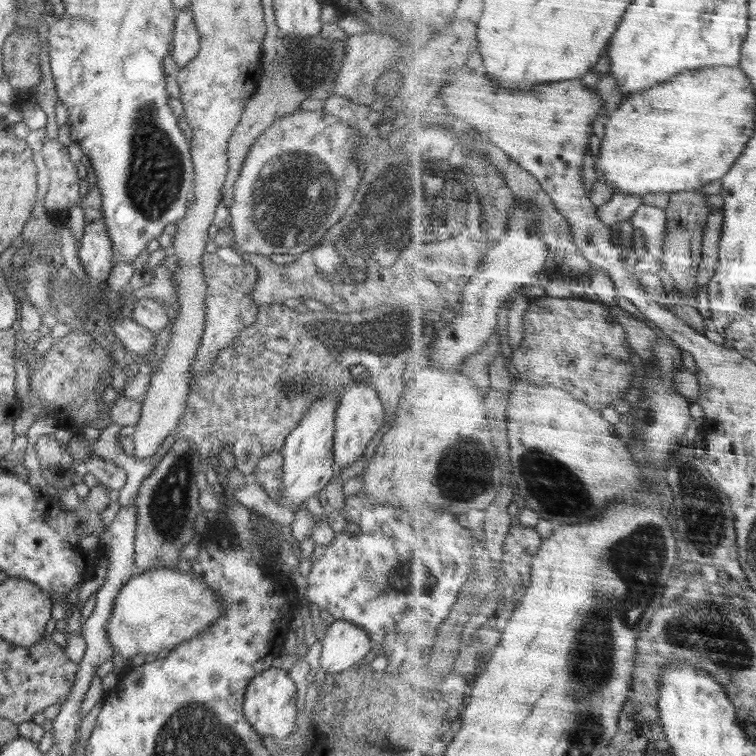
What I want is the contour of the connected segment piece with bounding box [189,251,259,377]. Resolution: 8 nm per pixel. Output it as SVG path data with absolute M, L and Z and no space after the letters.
M204 251L201 267L206 283L206 326L200 339L198 354L190 366L191 376L204 374L214 363L220 349L226 349L240 332L251 326L257 318L257 306L252 300L252 291L258 280L257 269L248 261L235 267L225 263L216 255Z

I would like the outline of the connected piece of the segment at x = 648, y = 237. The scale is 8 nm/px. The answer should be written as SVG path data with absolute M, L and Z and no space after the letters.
M642 204L634 212L630 221L633 227L642 230L648 253L659 257L662 262L661 267L664 268L664 244L666 244L669 223L667 209L660 208L657 205Z

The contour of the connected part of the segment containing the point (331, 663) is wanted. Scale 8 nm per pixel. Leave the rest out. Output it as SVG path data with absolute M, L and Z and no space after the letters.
M330 620L322 636L319 665L326 676L340 674L363 662L363 656L373 648L366 631L353 622Z

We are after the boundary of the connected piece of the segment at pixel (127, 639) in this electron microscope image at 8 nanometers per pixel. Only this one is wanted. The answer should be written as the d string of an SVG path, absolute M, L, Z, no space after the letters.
M156 569L148 572L136 573L128 582L125 582L114 599L112 614L106 623L106 634L113 652L125 660L136 656L159 653L161 650L171 650L181 642L197 637L205 631L225 611L221 596L206 588L207 584L201 578L194 577L188 572L175 572L175 570Z

